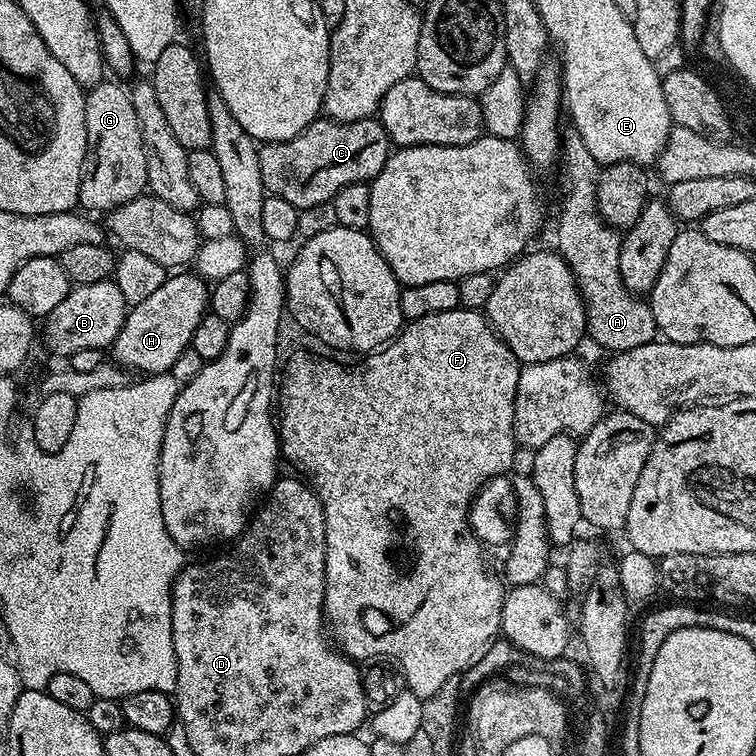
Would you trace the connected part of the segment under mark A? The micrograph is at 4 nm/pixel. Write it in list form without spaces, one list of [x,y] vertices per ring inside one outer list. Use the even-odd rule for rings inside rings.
[[[574,130],[563,133],[562,156],[563,159],[564,156],[568,159],[568,181],[564,184],[564,209],[560,212],[560,225],[556,228],[556,240],[560,243],[558,251],[570,266],[580,291],[580,297],[584,299],[584,309],[588,319],[587,335],[590,340],[592,336],[594,343],[601,344],[604,348],[612,348],[608,350],[623,350],[651,344],[658,336],[651,303],[626,290],[618,270],[621,233],[615,228],[608,227],[603,218],[596,213],[596,178],[600,174],[601,165],[597,164],[590,150],[586,150],[586,142],[582,142],[582,138]]]

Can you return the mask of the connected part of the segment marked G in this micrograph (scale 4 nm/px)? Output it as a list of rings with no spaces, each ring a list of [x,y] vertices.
[[[112,78],[105,79],[103,84],[87,89],[84,98],[88,145],[84,155],[84,168],[80,171],[79,207],[89,208],[84,209],[89,213],[107,214],[112,209],[145,195],[148,186],[142,126],[138,126],[138,114],[134,110],[131,91],[120,84],[123,83]]]

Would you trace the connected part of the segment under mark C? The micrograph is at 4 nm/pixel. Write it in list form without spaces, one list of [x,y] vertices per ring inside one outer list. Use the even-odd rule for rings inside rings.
[[[317,118],[294,138],[261,143],[258,166],[262,166],[262,182],[271,195],[286,198],[295,208],[303,209],[332,201],[342,186],[368,184],[386,166],[393,148],[379,119],[342,124],[331,118]]]

